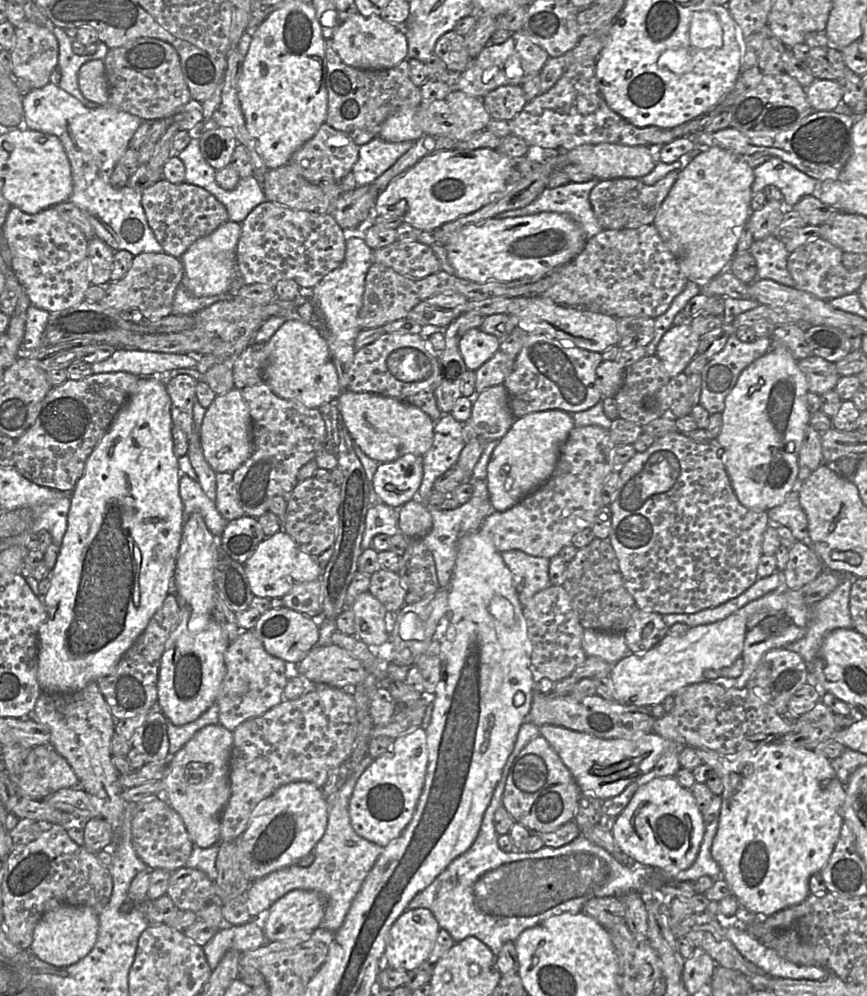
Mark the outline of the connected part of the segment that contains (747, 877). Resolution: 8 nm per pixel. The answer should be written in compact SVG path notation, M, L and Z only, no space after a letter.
M767 743L753 749L739 752L735 755L719 754L715 751L693 747L701 760L712 767L723 782L721 794L722 805L719 816L718 828L713 839L711 852L713 859L719 864L722 877L730 885L733 896L739 904L747 910L756 913L759 917L770 916L780 910L792 907L803 902L809 895L809 879L815 873L820 873L827 864L835 844L839 838L843 819L843 805L845 802L845 786L838 780L830 760L817 754L814 750L796 747L790 744Z

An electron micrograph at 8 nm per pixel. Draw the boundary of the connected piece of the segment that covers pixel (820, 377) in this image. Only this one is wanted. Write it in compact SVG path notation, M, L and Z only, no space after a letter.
M818 356L800 360L798 367L807 379L808 391L817 395L834 390L840 378L835 363Z

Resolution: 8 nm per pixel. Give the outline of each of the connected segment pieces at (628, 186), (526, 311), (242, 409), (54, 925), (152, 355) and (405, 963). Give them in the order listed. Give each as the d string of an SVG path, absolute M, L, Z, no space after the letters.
M683 168L669 172L653 185L644 184L639 178L612 178L600 180L591 190L589 200L595 217L604 230L636 229L652 224L659 208L670 192Z
M542 296L514 297L508 314L515 316L517 327L527 334L544 334L565 345L603 353L609 347L618 345L617 319L613 316L590 310L556 304Z
M231 389L215 397L200 428L200 442L205 460L216 473L233 473L253 452L253 429L249 407L241 390Z
M61 904L46 911L35 927L29 951L54 966L69 966L93 948L99 929L99 914L88 906Z
M117 348L106 360L93 363L93 372L128 372L138 377L157 376L166 371L180 368L195 368L198 357L187 354L173 354Z
M407 909L389 931L384 964L407 972L418 968L428 961L440 929L429 909Z

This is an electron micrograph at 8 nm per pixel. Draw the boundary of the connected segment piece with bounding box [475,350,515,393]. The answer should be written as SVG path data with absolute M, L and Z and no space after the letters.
M498 350L476 371L475 392L481 393L485 389L504 383L512 372L515 358Z

